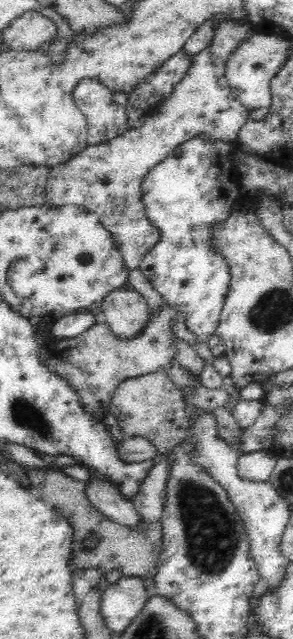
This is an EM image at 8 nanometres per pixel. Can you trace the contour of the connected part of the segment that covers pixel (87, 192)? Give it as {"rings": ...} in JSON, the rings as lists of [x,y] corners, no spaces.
{"rings":[[[225,19],[218,23],[214,29],[210,46],[204,51],[198,52],[191,59],[191,66],[184,72],[183,79],[176,84],[172,94],[162,102],[159,111],[147,117],[138,128],[128,129],[120,136],[115,136],[107,143],[88,145],[82,152],[77,153],[70,160],[51,167],[48,176],[48,186],[45,189],[45,205],[52,207],[75,206],[82,207],[85,211],[93,212],[99,218],[102,226],[112,236],[124,262],[130,270],[139,268],[144,254],[148,248],[154,246],[159,240],[159,233],[148,220],[145,207],[142,203],[141,185],[150,170],[160,161],[163,161],[173,149],[184,144],[189,138],[196,137],[198,133],[206,133],[212,140],[219,140],[228,144],[238,146],[238,133],[249,119],[249,110],[232,94],[228,79],[225,77],[225,64],[231,54],[255,32],[249,23],[234,22],[232,19]]]}

